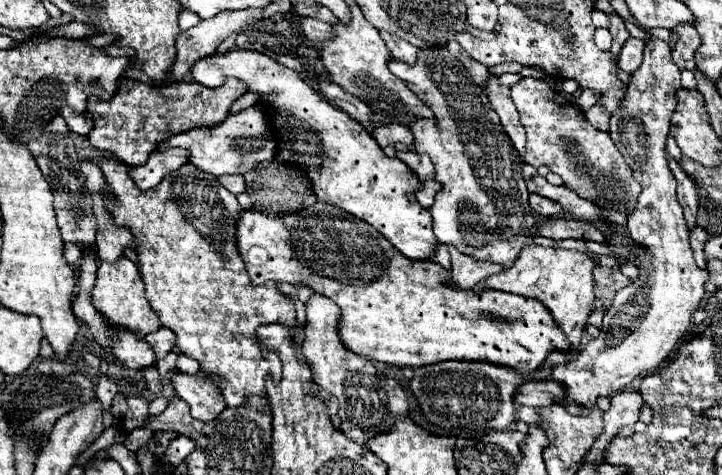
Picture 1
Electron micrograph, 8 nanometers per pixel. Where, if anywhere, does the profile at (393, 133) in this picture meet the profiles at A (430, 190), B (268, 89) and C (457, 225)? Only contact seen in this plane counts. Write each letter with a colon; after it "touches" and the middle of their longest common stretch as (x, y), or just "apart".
A: apart
B: touches (375, 140)
C: touches (411, 134)

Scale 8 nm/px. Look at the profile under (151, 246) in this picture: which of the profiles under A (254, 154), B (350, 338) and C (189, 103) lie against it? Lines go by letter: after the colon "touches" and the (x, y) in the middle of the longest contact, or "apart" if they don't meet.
A: touches (201, 169)
B: touches (243, 259)
C: touches (118, 159)

